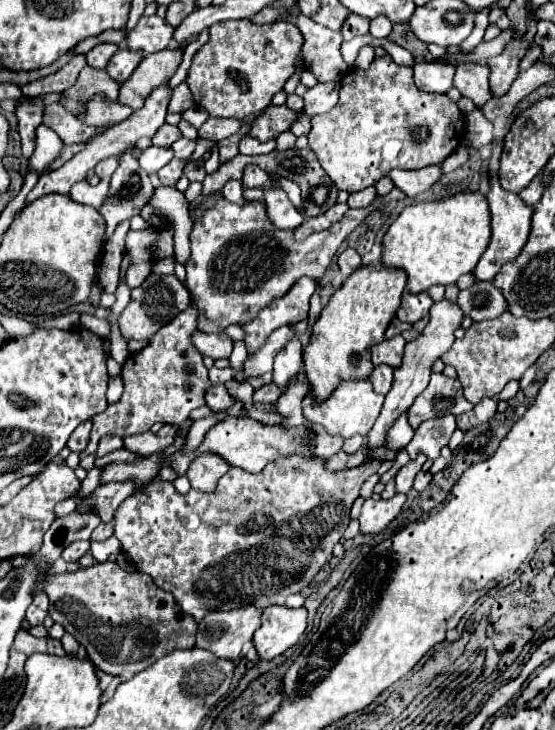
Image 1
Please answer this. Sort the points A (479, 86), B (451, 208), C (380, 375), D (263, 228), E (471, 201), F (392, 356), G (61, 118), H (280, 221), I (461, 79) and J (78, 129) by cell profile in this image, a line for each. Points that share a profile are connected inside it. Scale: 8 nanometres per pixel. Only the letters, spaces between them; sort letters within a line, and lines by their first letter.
A I
B E
C
D
F
G J
H

